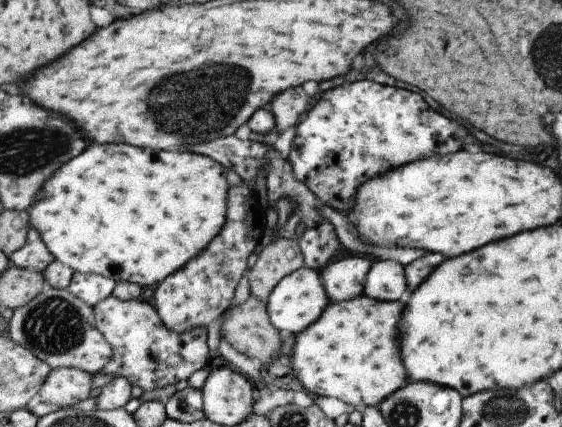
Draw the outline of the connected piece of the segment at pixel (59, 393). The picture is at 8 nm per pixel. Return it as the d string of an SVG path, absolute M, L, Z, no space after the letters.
M51 368L39 387L37 397L43 403L68 407L85 400L93 377L76 368Z

